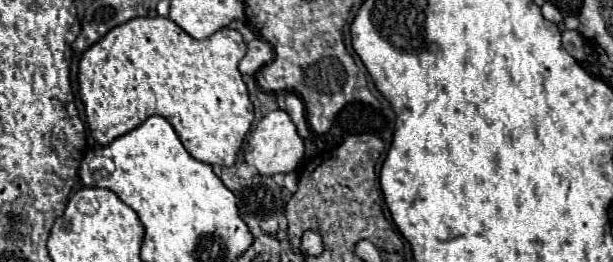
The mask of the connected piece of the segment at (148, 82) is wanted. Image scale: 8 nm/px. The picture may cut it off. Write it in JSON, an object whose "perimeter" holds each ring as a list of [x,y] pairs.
{"perimeter":[[[135,17],[123,25],[113,27],[103,39],[83,51],[79,59],[79,97],[85,105],[85,117],[93,139],[101,145],[107,145],[141,125],[147,117],[161,115],[173,125],[175,133],[193,159],[207,165],[231,167],[253,123],[253,105],[237,69],[237,63],[245,51],[247,45],[243,37],[239,31],[229,27],[213,33],[203,41],[187,35],[169,17]]]}

